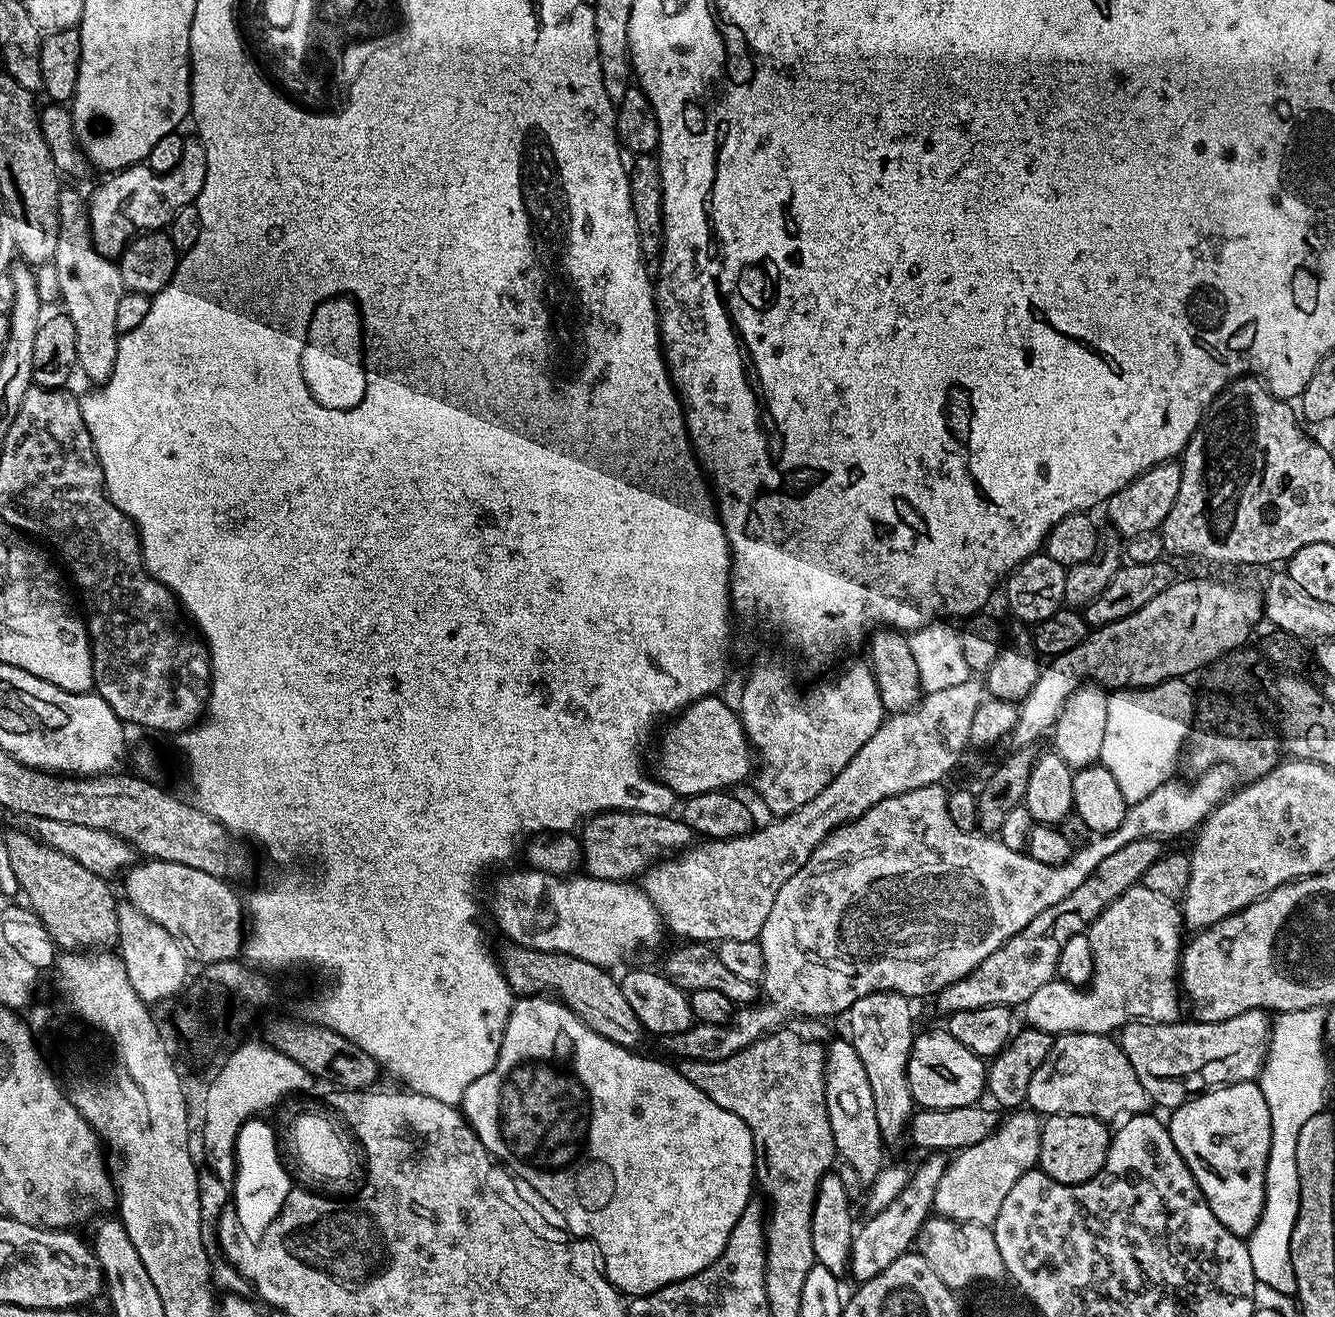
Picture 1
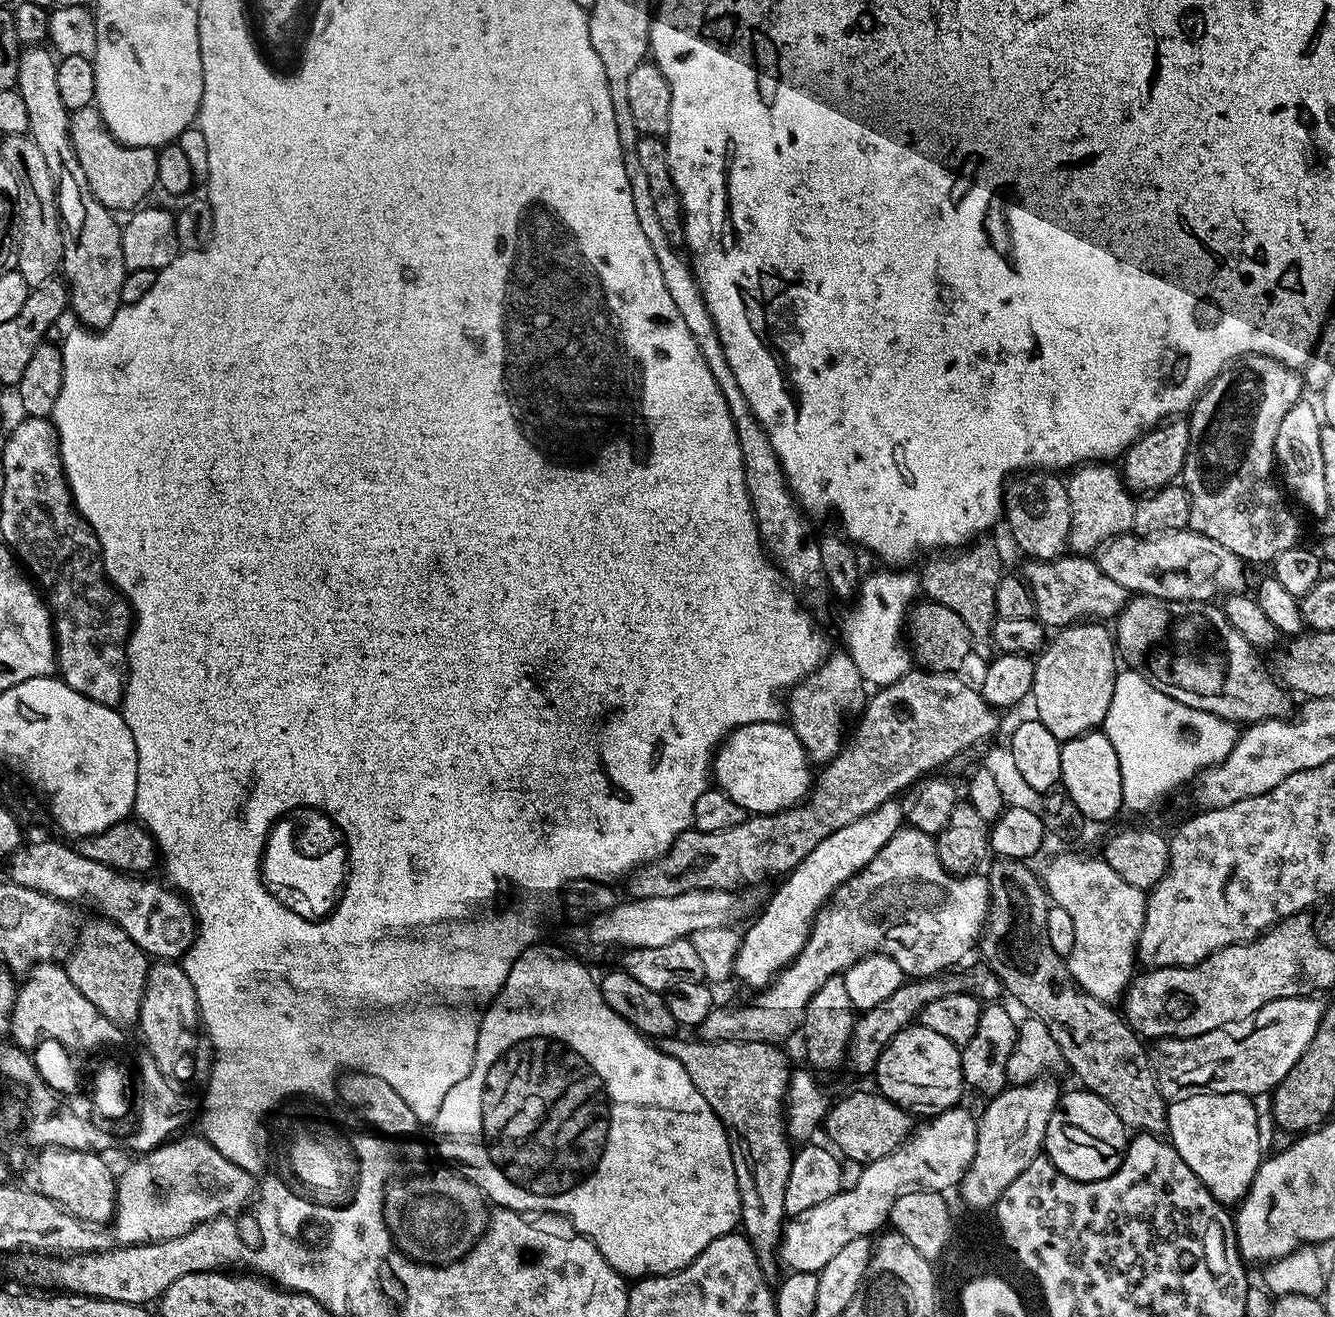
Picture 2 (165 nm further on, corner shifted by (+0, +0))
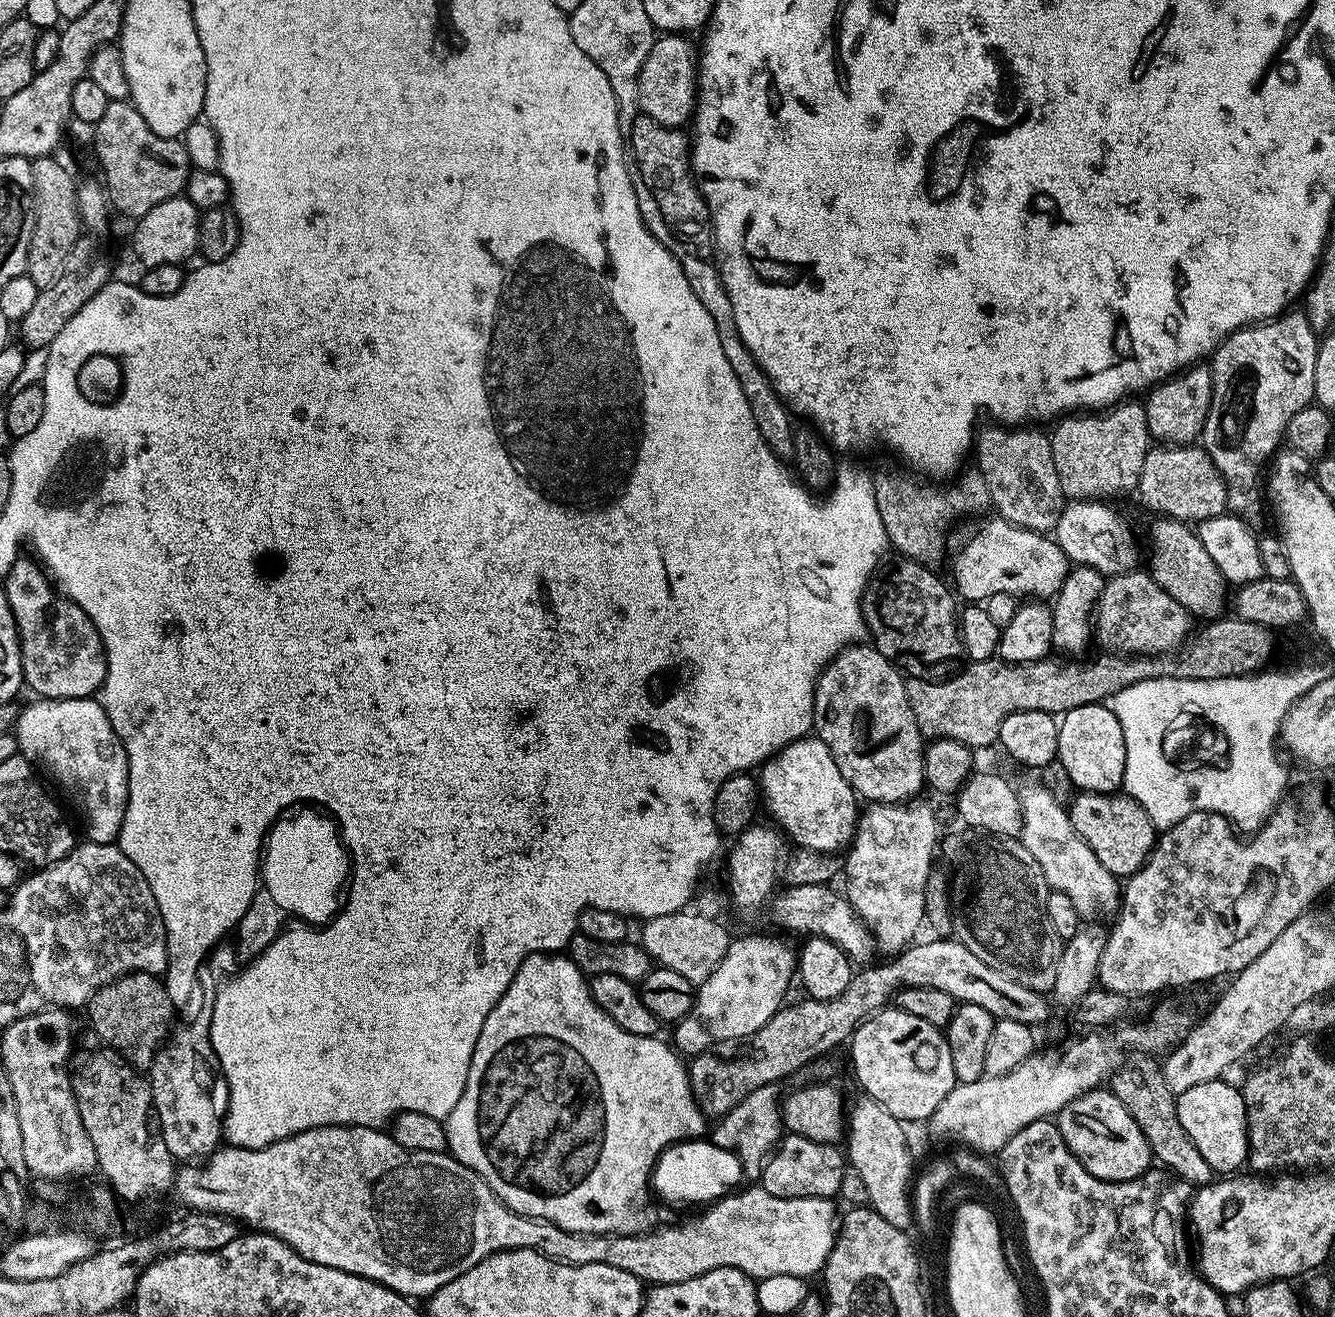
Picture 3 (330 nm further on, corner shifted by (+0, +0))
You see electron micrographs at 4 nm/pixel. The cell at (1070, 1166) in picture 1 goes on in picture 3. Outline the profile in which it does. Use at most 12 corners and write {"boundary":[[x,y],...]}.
{"boundary":[[1110,1090],[1058,1113],[1066,1146],[1094,1178],[1137,1180],[1154,1157]]}

